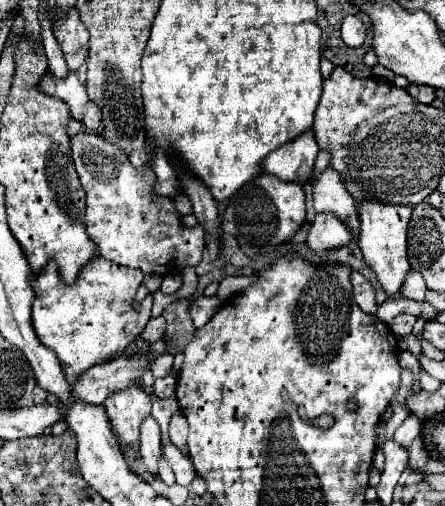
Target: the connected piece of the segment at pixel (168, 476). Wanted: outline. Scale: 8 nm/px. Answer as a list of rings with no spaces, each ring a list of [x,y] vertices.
[[[161,456],[159,461],[159,477],[161,477],[161,481],[163,481],[165,485],[169,485],[169,487],[171,487],[171,485],[175,485],[175,479],[173,479],[173,471],[171,471],[171,467],[169,467],[165,456]]]

